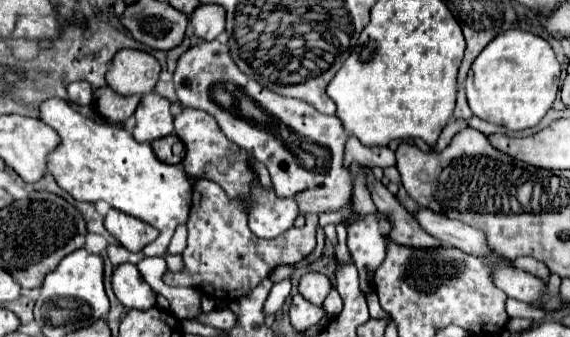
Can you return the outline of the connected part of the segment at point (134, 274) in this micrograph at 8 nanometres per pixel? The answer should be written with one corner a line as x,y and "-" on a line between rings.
123,263
117,265
111,279
113,293
127,309
151,309
155,305
155,293
141,279
141,273
135,265

